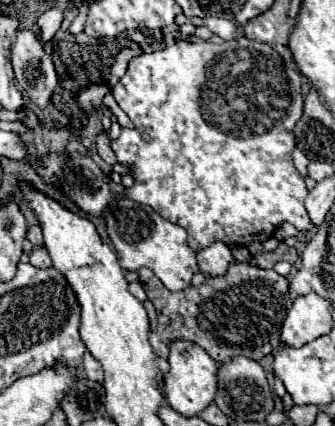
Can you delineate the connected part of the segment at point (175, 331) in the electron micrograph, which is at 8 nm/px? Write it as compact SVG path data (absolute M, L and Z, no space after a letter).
M232 262L224 276L208 278L200 288L190 286L180 292L170 292L148 268L140 268L138 274L148 300L158 312L158 328L152 346L160 358L168 356L168 344L174 340L190 340L206 348L216 362L230 362L236 356L260 360L280 348L280 326L292 300L288 296L288 280L278 276L274 270Z

